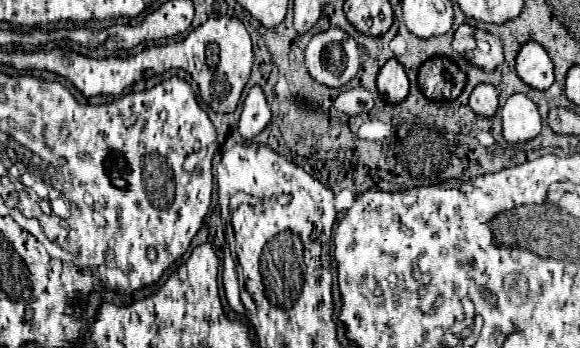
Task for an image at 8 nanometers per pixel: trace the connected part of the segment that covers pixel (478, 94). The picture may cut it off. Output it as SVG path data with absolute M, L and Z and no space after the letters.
M478 84L470 94L470 108L484 118L492 118L498 112L498 92L492 84Z

